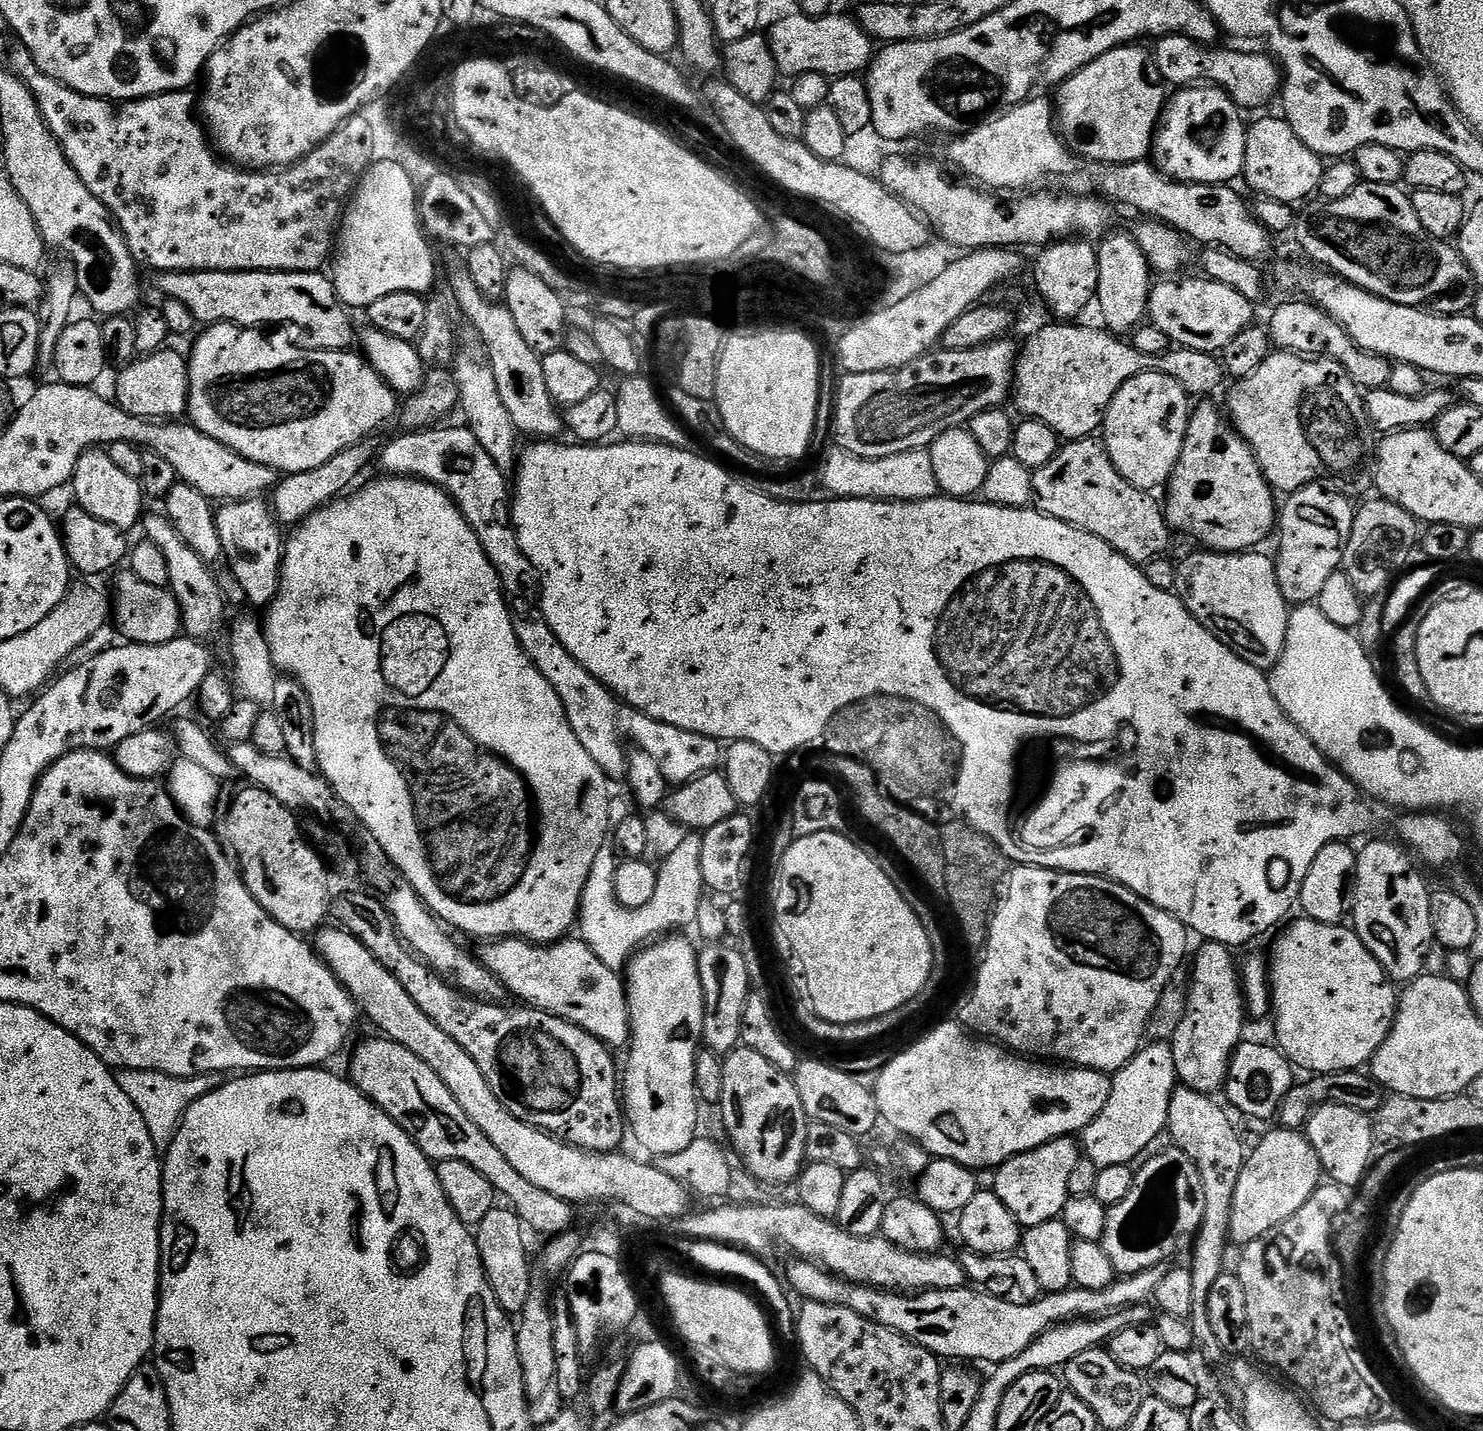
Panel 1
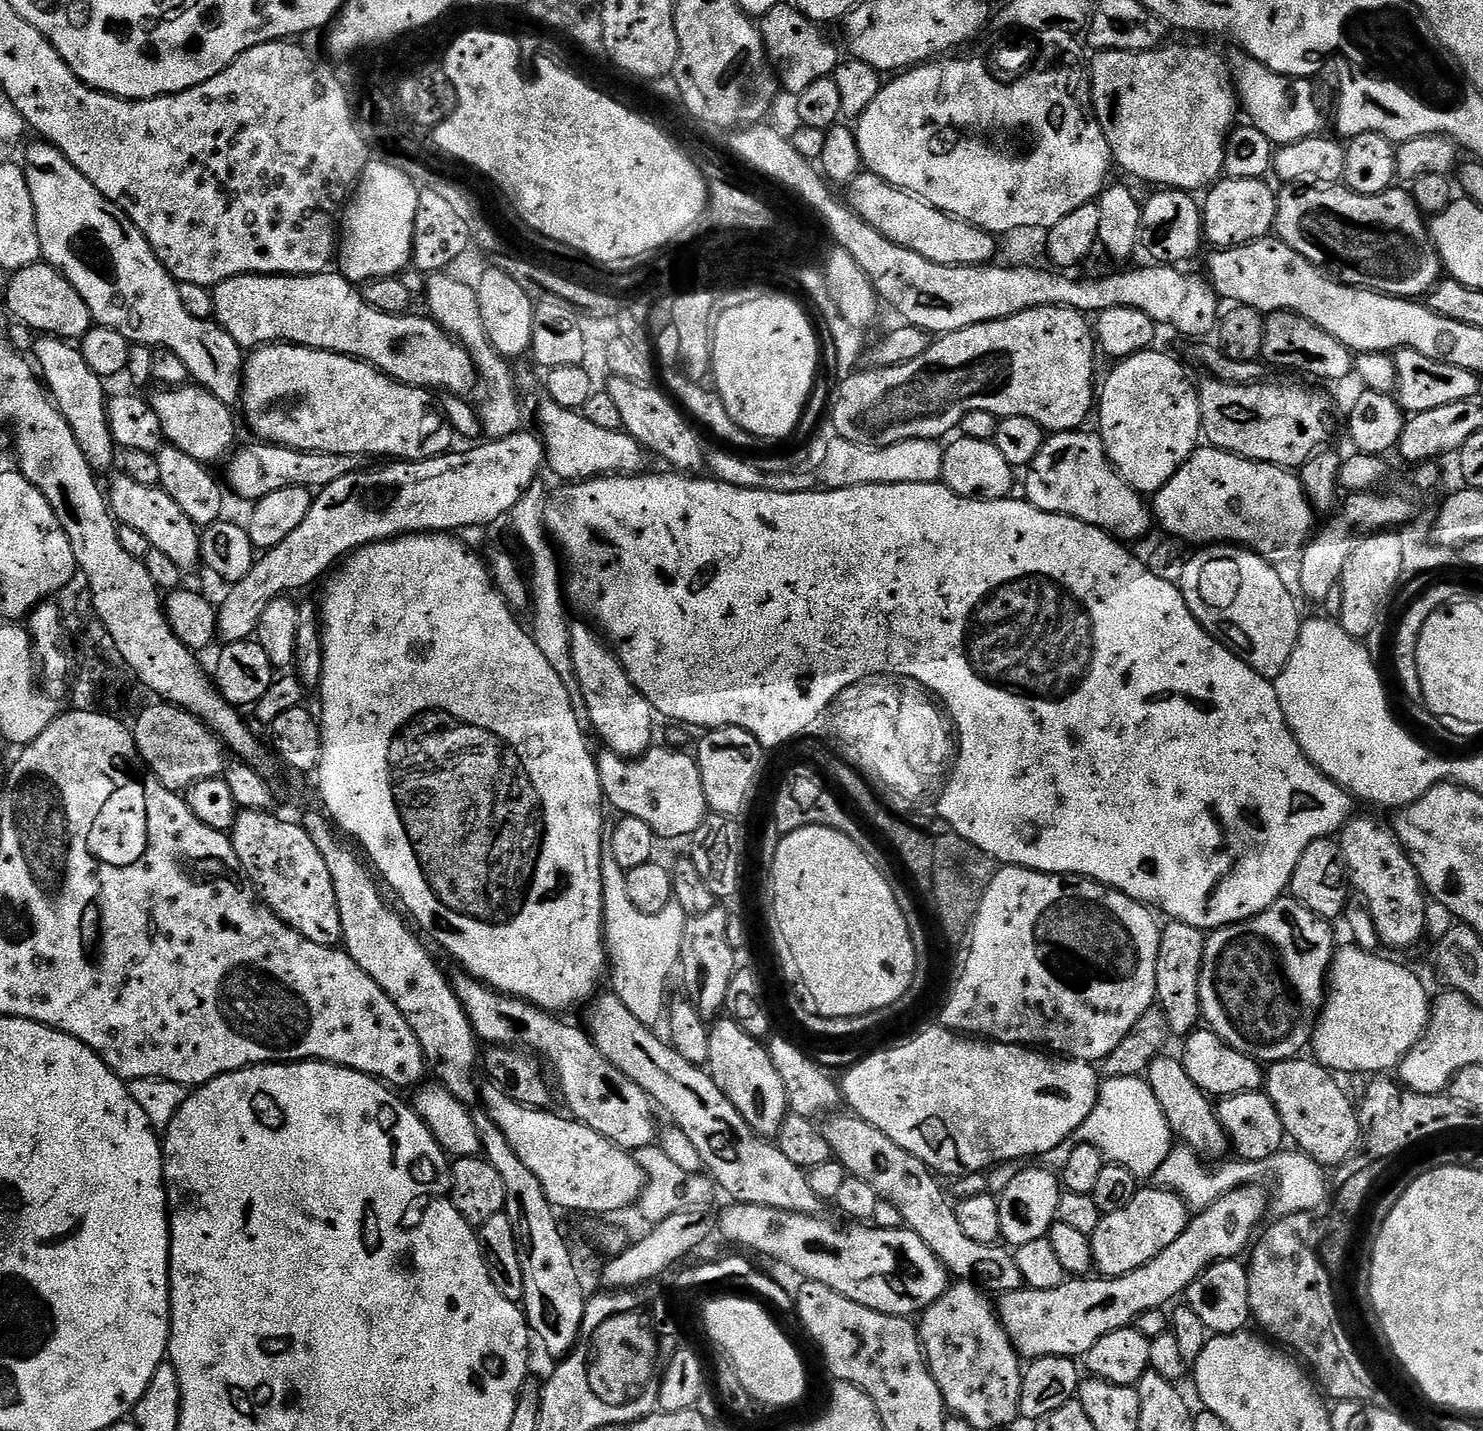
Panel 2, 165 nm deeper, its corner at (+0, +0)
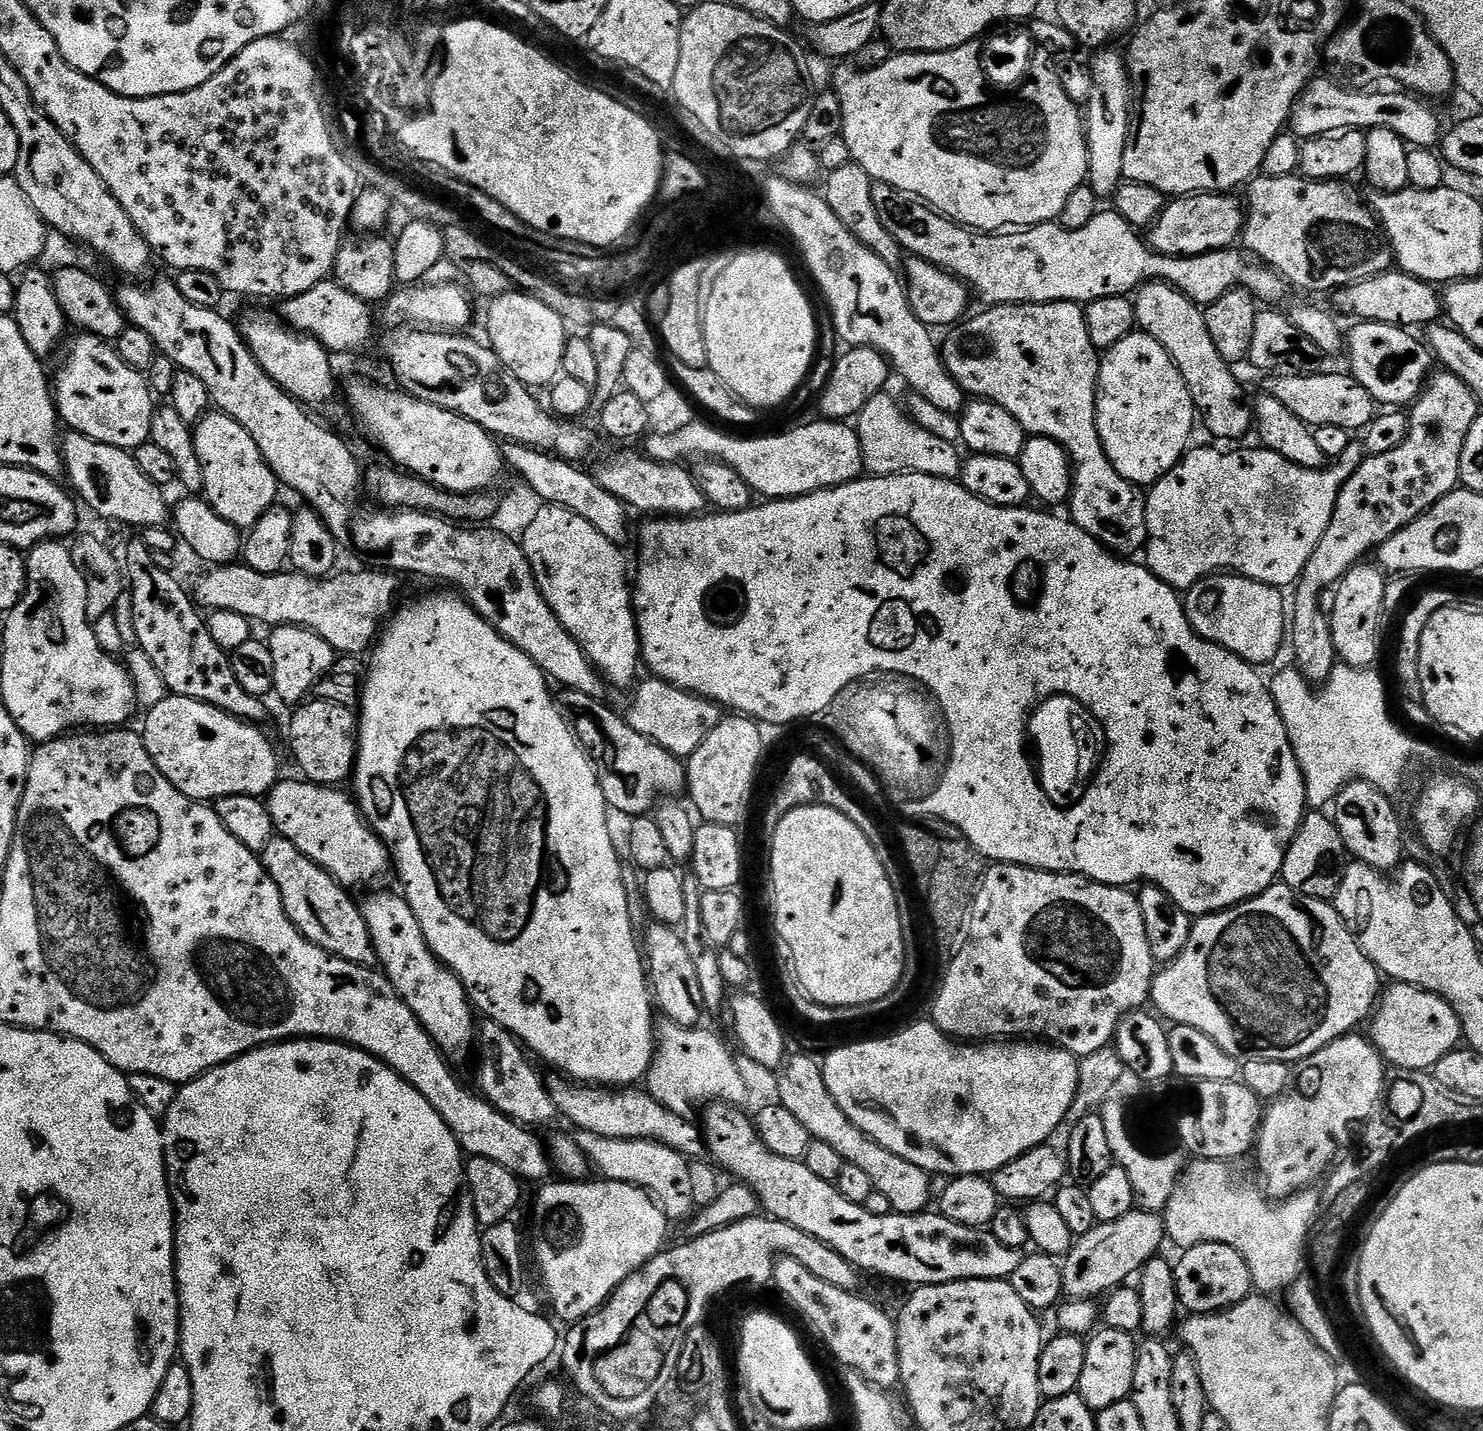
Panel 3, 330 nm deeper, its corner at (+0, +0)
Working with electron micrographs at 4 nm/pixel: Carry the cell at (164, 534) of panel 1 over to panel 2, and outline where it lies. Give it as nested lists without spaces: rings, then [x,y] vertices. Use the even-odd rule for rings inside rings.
[[[116,474],[112,480],[112,489],[106,492],[106,499],[111,507],[112,515],[123,527],[138,530],[142,538],[146,538],[149,549],[156,549],[166,554],[181,570],[192,568],[201,563],[200,534],[201,529],[186,514],[182,514],[178,502],[170,498],[159,486],[142,486],[142,482],[134,482],[134,478]]]

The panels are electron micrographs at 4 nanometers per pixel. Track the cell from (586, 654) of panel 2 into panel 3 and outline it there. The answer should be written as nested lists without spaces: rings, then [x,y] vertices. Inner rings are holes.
[[[543,503],[541,510],[535,515],[534,522],[530,523],[529,529],[525,532],[525,536],[522,539],[522,547],[526,554],[526,558],[532,567],[534,578],[540,587],[540,593],[544,596],[544,601],[548,603],[550,610],[554,610],[558,622],[562,622],[562,626],[570,635],[572,635],[574,642],[578,644],[588,661],[592,663],[592,667],[600,673],[605,685],[612,687],[613,684],[616,688],[629,687],[628,689],[631,689],[633,685],[637,683],[638,675],[636,676],[636,667],[639,669],[642,661],[640,659],[640,637],[636,635],[636,622],[632,610],[628,564],[624,561],[623,554],[620,553],[622,552],[621,545],[614,543],[610,538],[606,538],[606,535],[600,533],[599,530],[595,529],[594,526],[590,524],[590,522],[586,522],[586,519],[579,517],[578,514],[574,513],[572,510],[568,510],[558,505]]]

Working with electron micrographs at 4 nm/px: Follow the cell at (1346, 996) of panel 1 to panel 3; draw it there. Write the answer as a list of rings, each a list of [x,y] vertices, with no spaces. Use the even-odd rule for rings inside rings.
[[[1392,982],[1383,989],[1371,1017],[1371,1043],[1389,1065],[1404,1072],[1431,1070],[1438,1058],[1450,1054],[1461,1043],[1458,1014],[1441,996],[1412,984]]]

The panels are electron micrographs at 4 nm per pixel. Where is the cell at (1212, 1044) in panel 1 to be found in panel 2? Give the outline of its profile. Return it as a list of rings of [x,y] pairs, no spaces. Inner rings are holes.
[[[1168,922],[1163,925],[1158,946],[1158,974],[1156,975],[1156,1000],[1164,1017],[1168,1019],[1169,1033],[1187,1034],[1197,1031],[1200,1014],[1200,967],[1204,957],[1205,933],[1201,929]]]

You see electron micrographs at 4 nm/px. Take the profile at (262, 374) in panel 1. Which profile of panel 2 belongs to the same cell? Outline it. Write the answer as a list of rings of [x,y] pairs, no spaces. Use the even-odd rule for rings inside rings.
[[[277,342],[274,344],[266,344],[255,350],[249,351],[247,353],[244,362],[244,375],[242,377],[242,405],[244,404],[244,420],[248,423],[248,428],[253,432],[255,439],[260,442],[267,442],[269,444],[278,444],[282,448],[297,448],[303,452],[325,452],[326,454],[342,454],[343,456],[362,456],[365,458],[371,458],[371,456],[388,456],[384,458],[391,458],[396,462],[411,462],[414,460],[426,460],[434,459],[436,456],[441,456],[447,453],[449,449],[453,447],[452,440],[454,441],[454,433],[451,425],[444,417],[444,413],[439,407],[434,403],[432,405],[433,393],[426,388],[418,388],[410,384],[399,384],[398,381],[390,379],[389,376],[384,375],[379,368],[373,368],[371,364],[368,364],[364,360],[357,360],[355,356],[343,356],[337,352],[323,352],[317,348],[304,348],[301,344],[290,344],[287,342]]]

